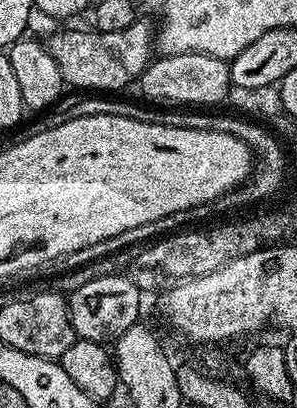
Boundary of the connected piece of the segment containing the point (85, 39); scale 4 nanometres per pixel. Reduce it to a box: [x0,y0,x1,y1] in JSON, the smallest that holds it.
[46,19,156,91]

